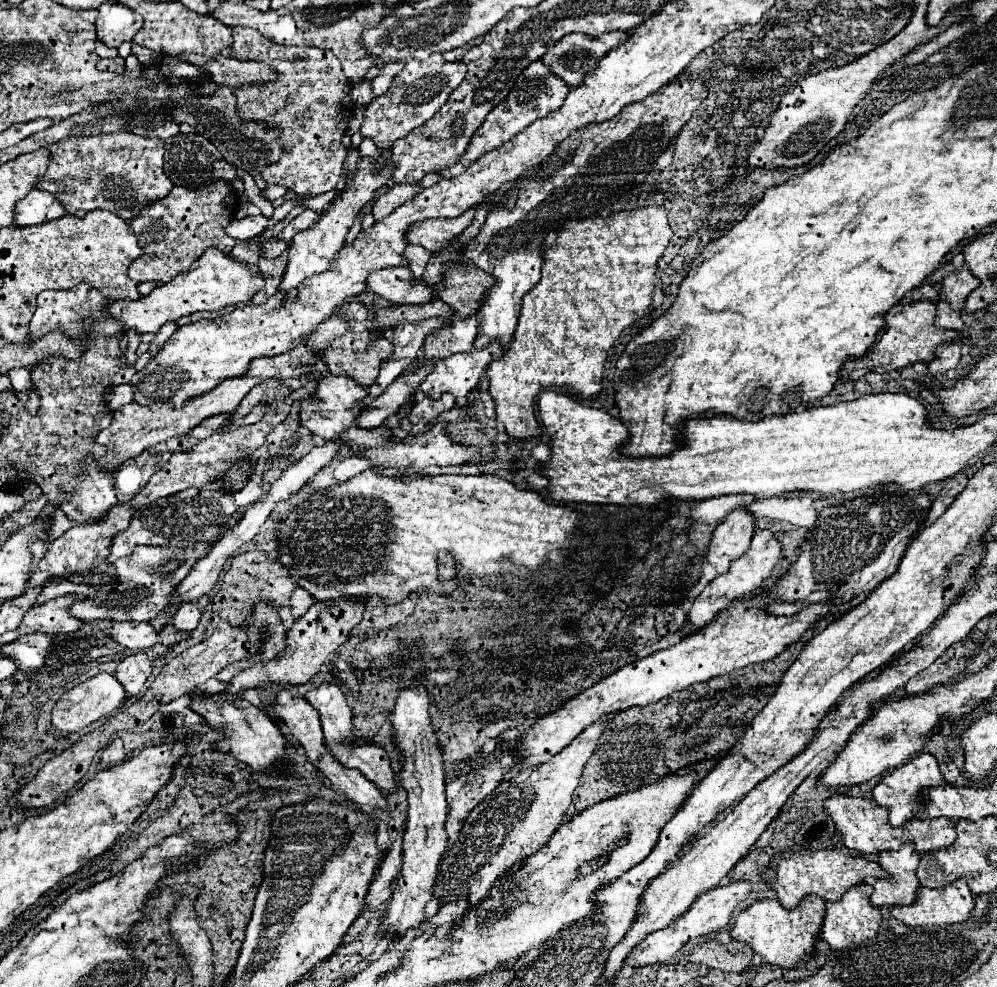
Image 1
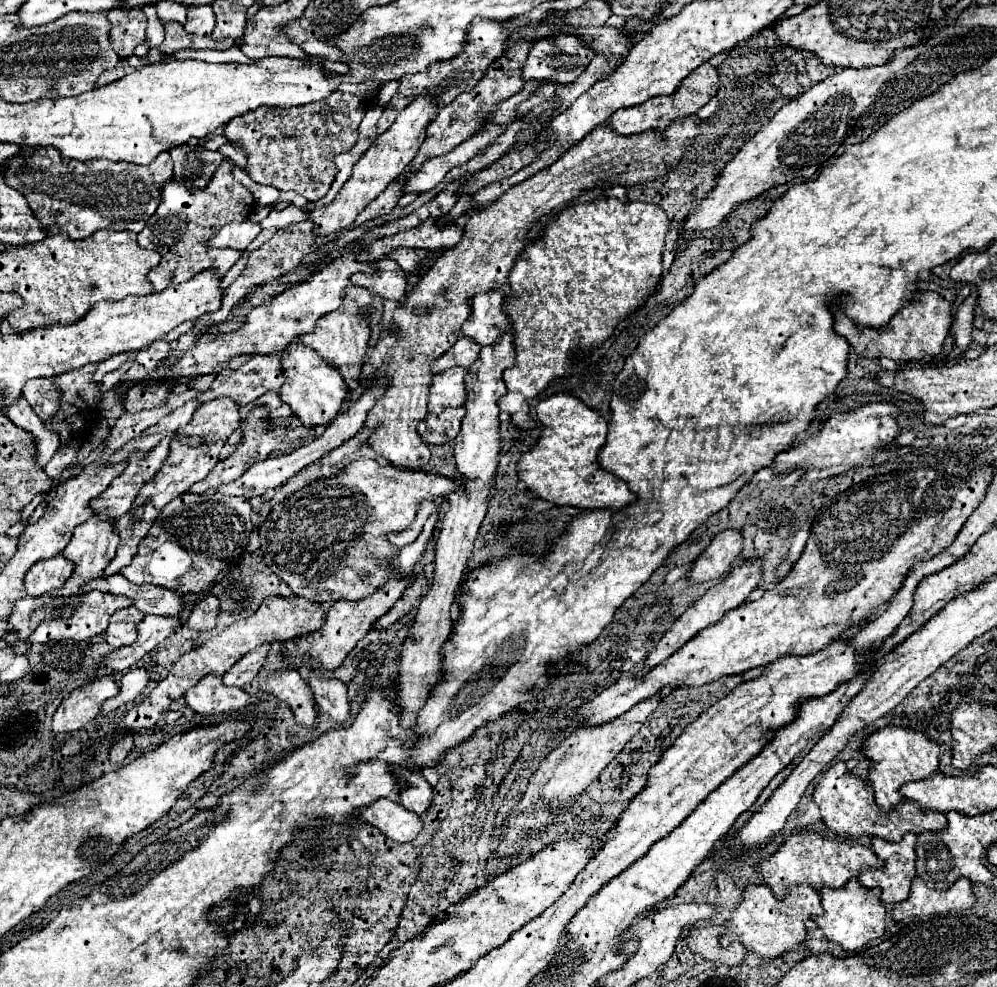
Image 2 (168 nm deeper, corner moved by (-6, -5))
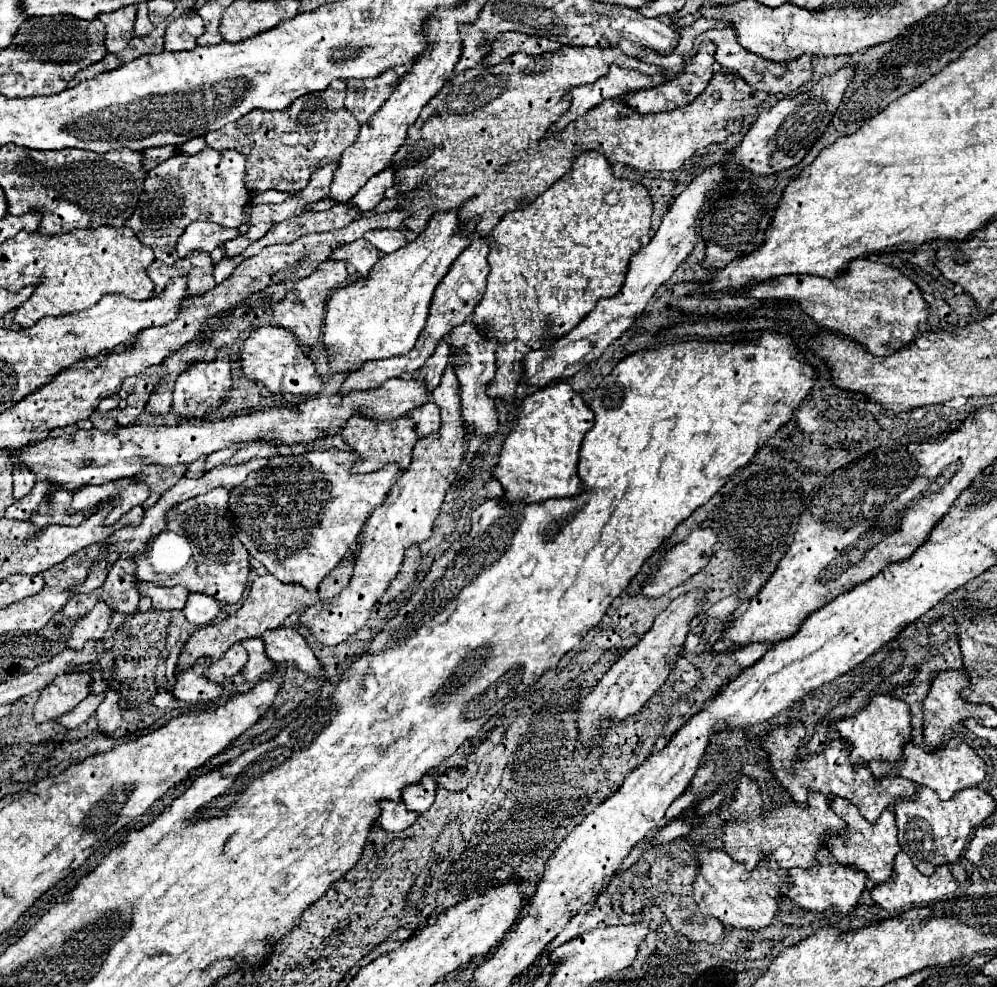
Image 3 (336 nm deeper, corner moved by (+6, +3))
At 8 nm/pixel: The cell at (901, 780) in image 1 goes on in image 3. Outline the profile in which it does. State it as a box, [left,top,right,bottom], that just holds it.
[836,694,910,762]

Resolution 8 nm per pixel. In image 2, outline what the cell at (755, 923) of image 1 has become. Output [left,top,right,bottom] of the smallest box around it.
[726,886,820,960]

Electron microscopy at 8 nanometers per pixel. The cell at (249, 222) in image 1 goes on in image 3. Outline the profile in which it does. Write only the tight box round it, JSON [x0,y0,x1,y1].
[176,220,238,258]

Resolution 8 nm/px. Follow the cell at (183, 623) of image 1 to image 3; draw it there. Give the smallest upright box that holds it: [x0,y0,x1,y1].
[184,594,220,626]

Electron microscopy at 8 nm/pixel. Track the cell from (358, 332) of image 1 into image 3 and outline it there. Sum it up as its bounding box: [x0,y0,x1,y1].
[272,260,348,346]

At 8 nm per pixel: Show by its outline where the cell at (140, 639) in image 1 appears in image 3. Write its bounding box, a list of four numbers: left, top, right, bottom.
[68,604,112,650]

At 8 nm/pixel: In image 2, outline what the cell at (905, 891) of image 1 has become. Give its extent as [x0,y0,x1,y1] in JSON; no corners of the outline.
[858,834,916,904]

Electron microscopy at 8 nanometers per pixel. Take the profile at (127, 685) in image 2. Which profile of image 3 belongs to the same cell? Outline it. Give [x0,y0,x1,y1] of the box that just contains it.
[56,696,100,730]

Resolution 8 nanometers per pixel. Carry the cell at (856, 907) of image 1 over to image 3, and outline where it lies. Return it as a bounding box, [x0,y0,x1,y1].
[784,846,866,914]

